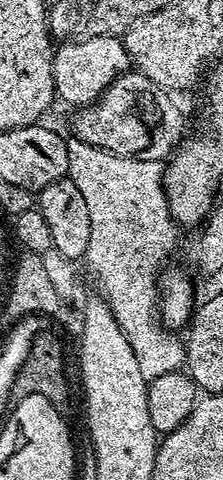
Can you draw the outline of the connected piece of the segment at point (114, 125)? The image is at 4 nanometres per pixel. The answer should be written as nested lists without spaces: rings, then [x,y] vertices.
[[[128,69],[111,82],[102,99],[78,108],[74,134],[115,155],[170,160],[175,148],[188,134],[187,119],[171,99],[174,99],[172,92],[167,88],[157,85],[137,69]]]

